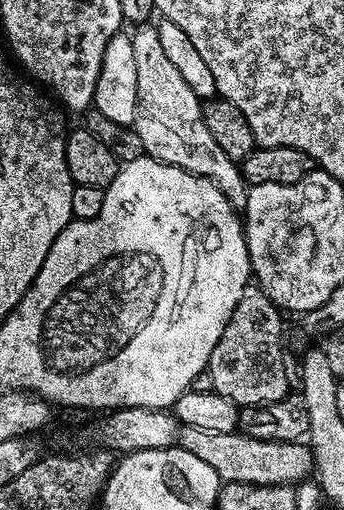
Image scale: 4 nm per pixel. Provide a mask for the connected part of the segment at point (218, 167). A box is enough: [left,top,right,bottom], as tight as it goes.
[131,26,249,208]

